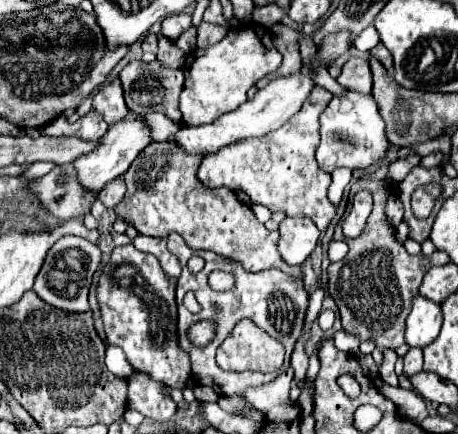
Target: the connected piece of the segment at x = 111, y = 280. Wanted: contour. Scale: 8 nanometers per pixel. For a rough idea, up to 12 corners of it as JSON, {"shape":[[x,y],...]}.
{"shape":[[114,248],[98,284],[106,342],[182,390],[174,290],[152,254]]}

